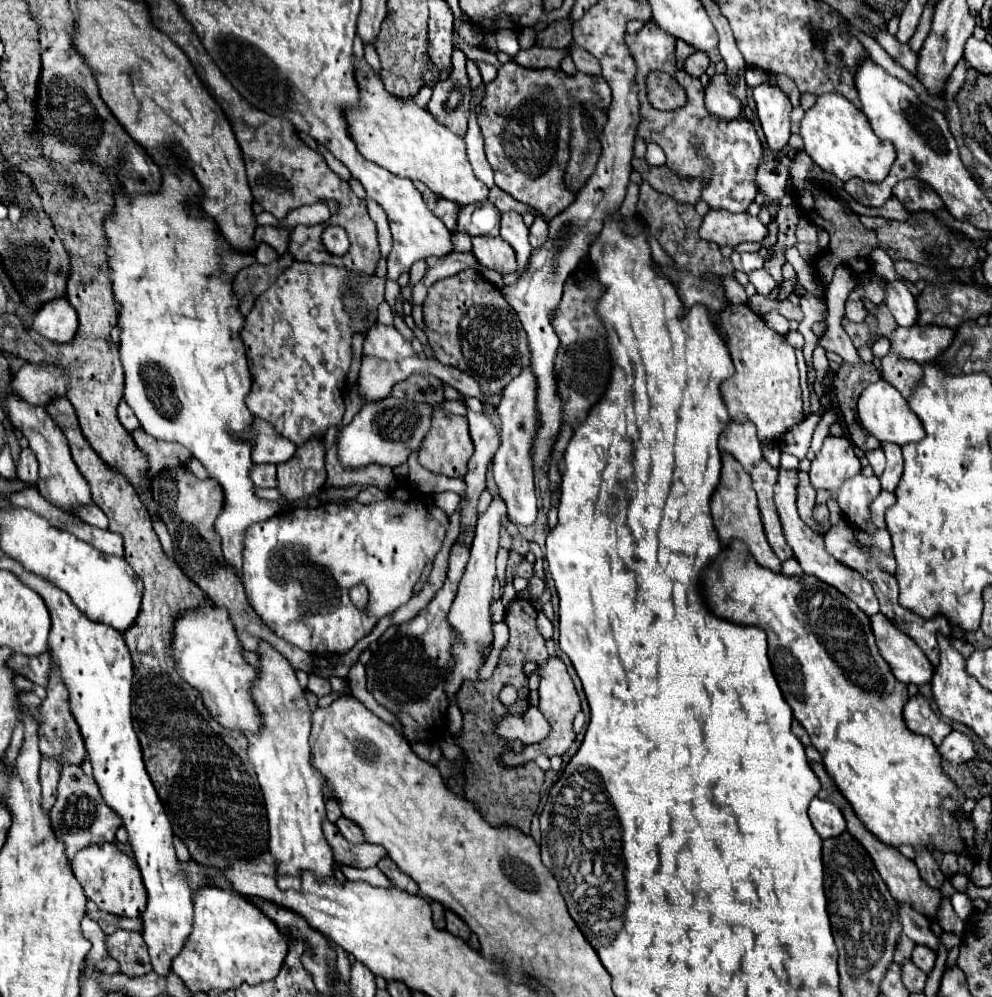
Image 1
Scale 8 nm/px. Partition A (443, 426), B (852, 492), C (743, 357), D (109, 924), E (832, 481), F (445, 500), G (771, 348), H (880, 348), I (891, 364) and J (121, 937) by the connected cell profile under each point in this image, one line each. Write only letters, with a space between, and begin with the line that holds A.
A
B
C G
D
E
F
H
I
J

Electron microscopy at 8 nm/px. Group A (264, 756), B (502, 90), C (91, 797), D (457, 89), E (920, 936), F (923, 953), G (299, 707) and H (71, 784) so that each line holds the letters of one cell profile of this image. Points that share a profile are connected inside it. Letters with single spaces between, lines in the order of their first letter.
A G
B
C H
D
E
F

